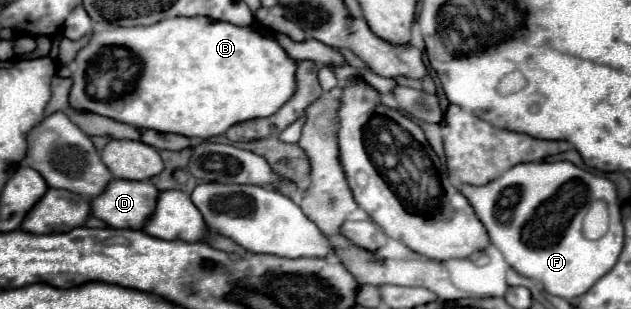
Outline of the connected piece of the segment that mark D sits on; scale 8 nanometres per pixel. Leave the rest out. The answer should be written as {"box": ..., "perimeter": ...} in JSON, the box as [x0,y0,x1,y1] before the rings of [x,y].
{"box":[90,179,158,229],"perimeter":[[[112,179],[108,187],[94,199],[90,199],[92,215],[102,219],[108,227],[116,229],[142,229],[144,221],[154,213],[158,189],[150,181],[126,181],[126,179]]]}

